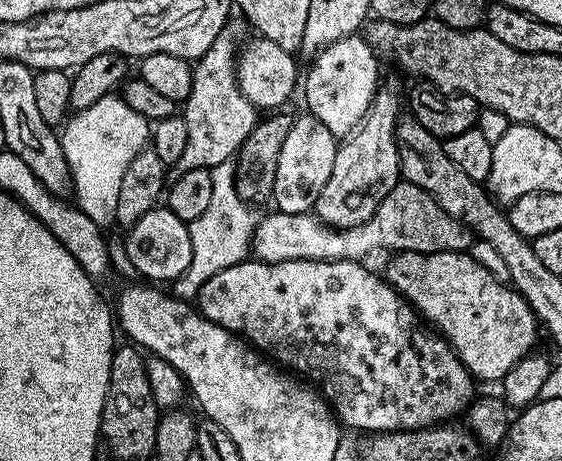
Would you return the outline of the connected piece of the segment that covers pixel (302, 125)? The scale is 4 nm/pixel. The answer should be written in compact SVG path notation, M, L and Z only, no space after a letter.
M304 113L304 118L301 116L295 118L293 128L289 128L289 136L285 136L285 145L281 148L281 156L277 159L277 180L273 180L273 203L274 209L281 214L306 214L314 211L315 201L317 196L321 196L321 188L325 188L325 180L329 180L329 172L333 172L333 156L335 155L335 148L337 140L333 136L333 132L329 132L329 128L325 128L325 124L321 124L321 120L317 120L311 113Z

